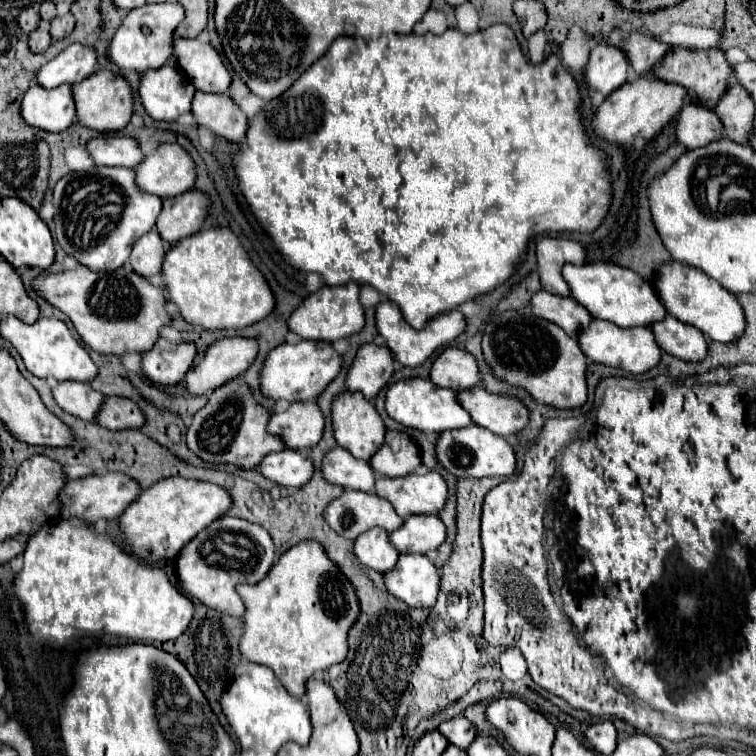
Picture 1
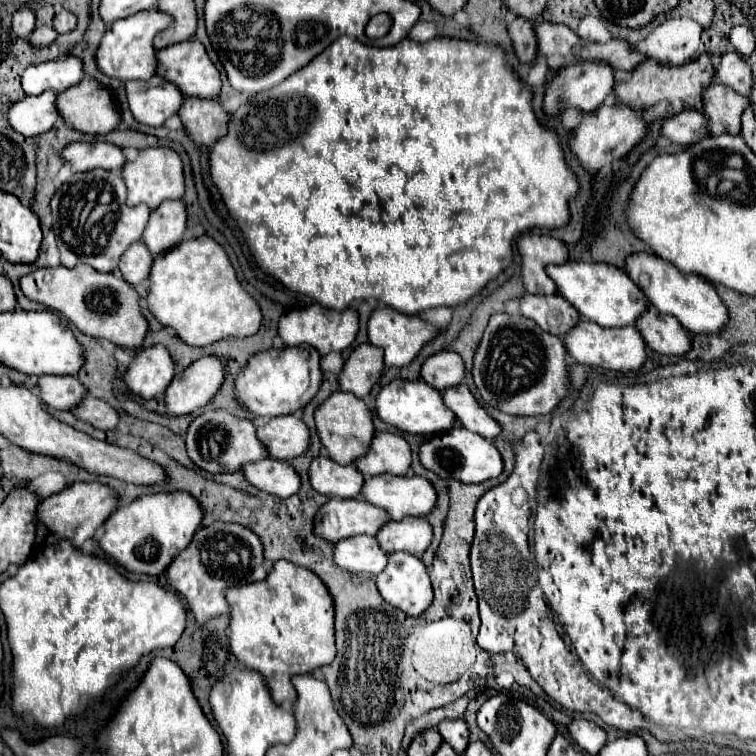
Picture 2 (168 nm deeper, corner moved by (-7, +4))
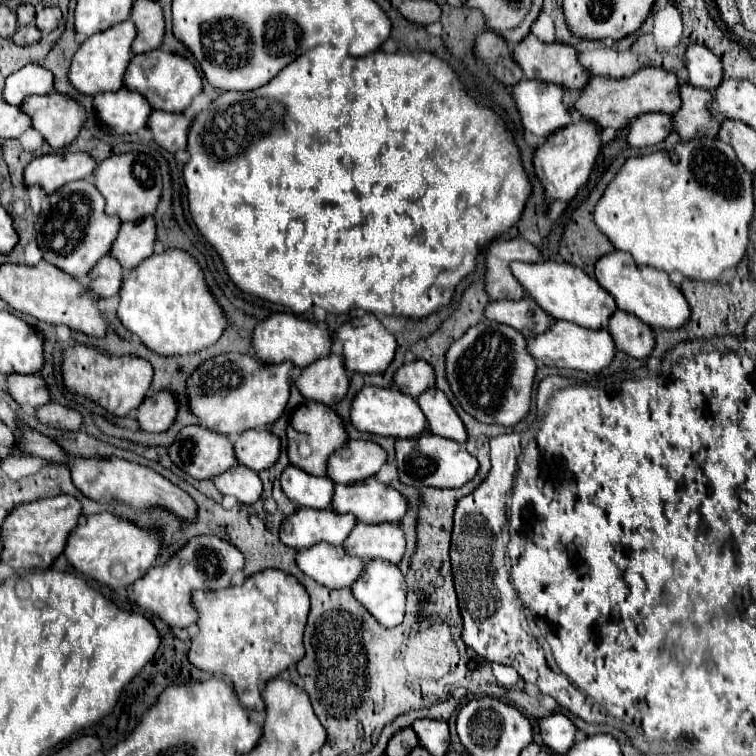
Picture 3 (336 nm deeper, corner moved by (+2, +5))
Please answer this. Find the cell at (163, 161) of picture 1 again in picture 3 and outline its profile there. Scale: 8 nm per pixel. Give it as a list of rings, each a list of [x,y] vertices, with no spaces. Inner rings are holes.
[[[124,153],[104,159],[94,171],[94,185],[106,197],[106,213],[116,215],[122,221],[138,221],[144,215],[152,215],[162,197],[162,171],[154,157],[146,153]]]

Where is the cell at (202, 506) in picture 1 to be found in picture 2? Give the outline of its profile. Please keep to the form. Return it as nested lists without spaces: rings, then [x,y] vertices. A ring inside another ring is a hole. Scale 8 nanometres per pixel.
[[[159,492],[141,496],[131,504],[119,504],[111,518],[103,524],[103,536],[99,538],[101,550],[127,572],[145,576],[159,576],[171,564],[171,560],[189,546],[195,530],[201,524],[201,506],[187,492]]]

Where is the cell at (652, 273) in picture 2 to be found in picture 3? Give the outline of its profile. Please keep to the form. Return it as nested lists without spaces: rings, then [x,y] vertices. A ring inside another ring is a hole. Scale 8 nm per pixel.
[[[612,251],[598,259],[596,263],[596,281],[604,289],[608,289],[618,303],[618,309],[628,311],[636,317],[640,317],[646,325],[652,329],[680,329],[688,323],[688,317],[692,315],[692,309],[680,291],[678,285],[672,283],[668,273],[658,271],[648,265],[636,265],[636,261],[630,257],[630,253],[624,251]]]

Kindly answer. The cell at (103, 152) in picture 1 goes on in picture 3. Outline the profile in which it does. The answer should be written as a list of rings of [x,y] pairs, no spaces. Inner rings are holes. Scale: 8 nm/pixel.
[[[68,151],[68,153],[50,153],[40,159],[34,159],[24,169],[24,181],[26,185],[42,185],[48,193],[60,189],[60,185],[66,185],[68,181],[88,179],[94,169],[98,167],[98,161],[84,151]]]

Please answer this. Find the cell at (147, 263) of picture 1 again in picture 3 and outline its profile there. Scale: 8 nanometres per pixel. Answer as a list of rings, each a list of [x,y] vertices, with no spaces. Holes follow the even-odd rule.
[[[106,255],[90,271],[90,287],[98,297],[106,299],[120,291],[122,277],[124,277],[122,265],[112,255]]]

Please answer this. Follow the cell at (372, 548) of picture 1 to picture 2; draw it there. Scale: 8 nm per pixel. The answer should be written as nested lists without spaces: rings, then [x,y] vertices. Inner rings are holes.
[[[351,536],[335,544],[333,562],[351,574],[365,572],[377,576],[387,566],[387,554],[377,546],[373,536]]]

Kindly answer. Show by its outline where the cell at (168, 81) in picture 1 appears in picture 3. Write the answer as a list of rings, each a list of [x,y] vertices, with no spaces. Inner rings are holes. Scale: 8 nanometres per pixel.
[[[128,89],[98,93],[94,97],[94,109],[100,123],[104,123],[116,135],[138,133],[154,111],[152,105],[148,105],[148,99]]]

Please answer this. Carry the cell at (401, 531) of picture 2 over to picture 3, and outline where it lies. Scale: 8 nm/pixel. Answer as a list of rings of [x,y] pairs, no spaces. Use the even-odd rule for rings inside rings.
[[[358,523],[346,537],[344,547],[362,559],[382,557],[400,563],[406,549],[406,535],[400,523]]]

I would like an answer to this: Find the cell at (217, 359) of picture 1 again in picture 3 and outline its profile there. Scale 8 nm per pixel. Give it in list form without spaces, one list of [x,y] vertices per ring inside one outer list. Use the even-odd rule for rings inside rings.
[[[168,389],[150,391],[138,409],[138,423],[144,431],[162,433],[172,427],[178,415],[178,397]]]

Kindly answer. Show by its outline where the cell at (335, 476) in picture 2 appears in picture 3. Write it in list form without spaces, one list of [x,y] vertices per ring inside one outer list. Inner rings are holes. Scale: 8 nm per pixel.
[[[288,465],[282,473],[282,491],[286,497],[290,497],[294,503],[302,507],[312,509],[326,509],[332,503],[334,497],[334,483],[330,477],[314,477],[296,465]]]

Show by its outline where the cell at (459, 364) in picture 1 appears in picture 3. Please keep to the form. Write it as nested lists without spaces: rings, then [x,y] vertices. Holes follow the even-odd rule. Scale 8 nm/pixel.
[[[414,359],[400,367],[400,371],[394,375],[394,381],[396,381],[398,389],[402,389],[404,393],[418,397],[426,389],[434,387],[436,373],[430,363],[426,363],[422,359]]]

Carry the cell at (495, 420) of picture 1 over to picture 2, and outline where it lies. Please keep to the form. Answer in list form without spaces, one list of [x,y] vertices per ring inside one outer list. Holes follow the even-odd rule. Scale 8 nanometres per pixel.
[[[465,384],[445,390],[443,402],[455,414],[457,422],[467,430],[473,430],[475,434],[481,434],[489,440],[493,440],[501,432],[501,426],[475,402],[473,394]]]

